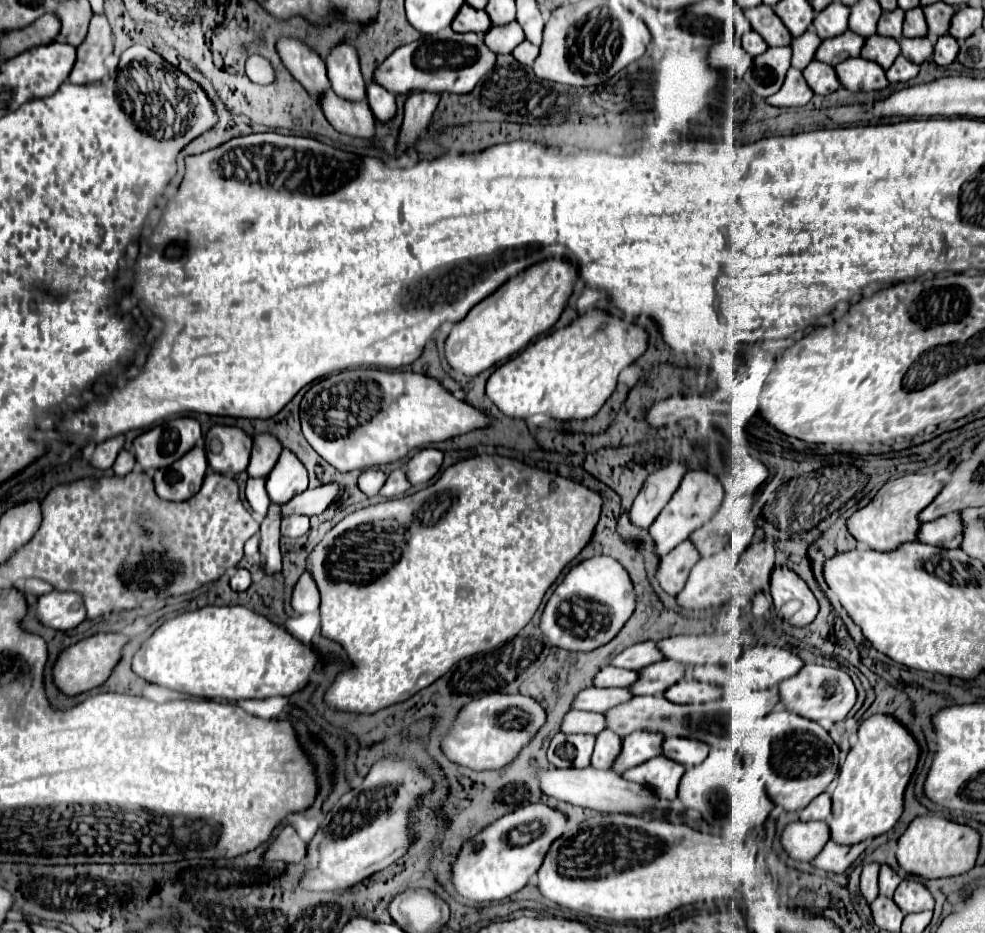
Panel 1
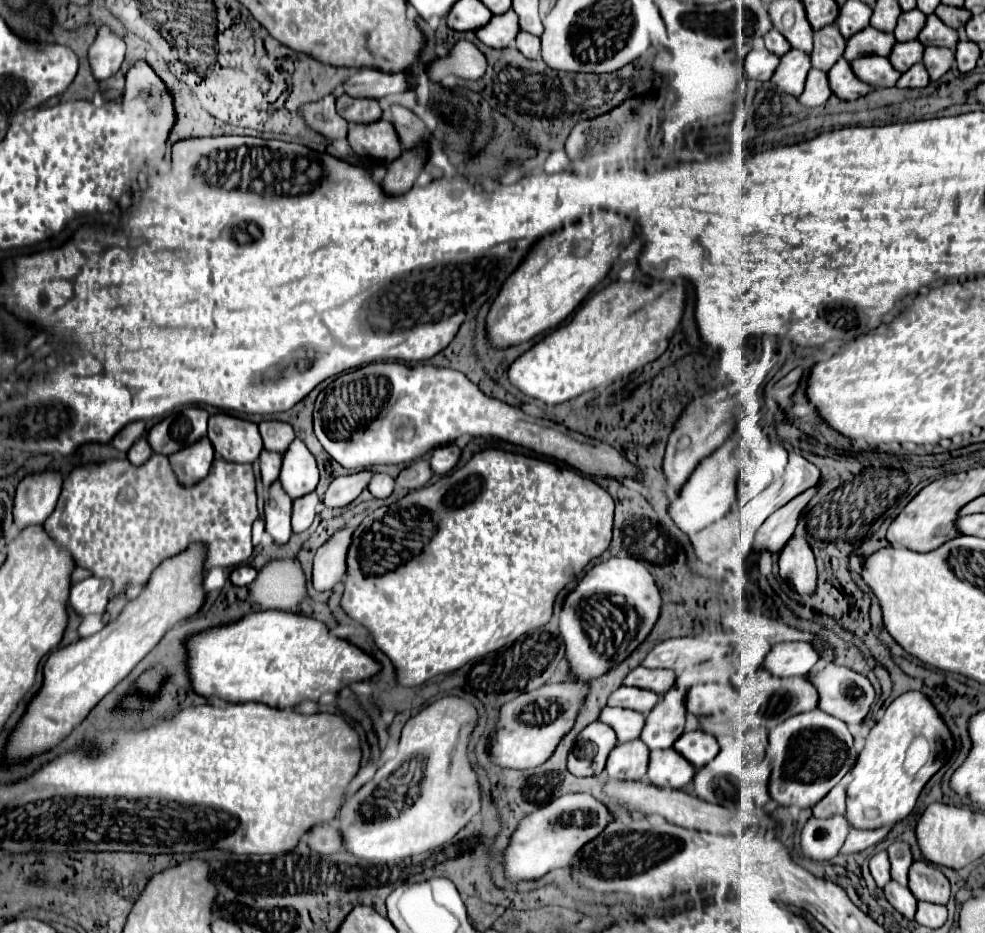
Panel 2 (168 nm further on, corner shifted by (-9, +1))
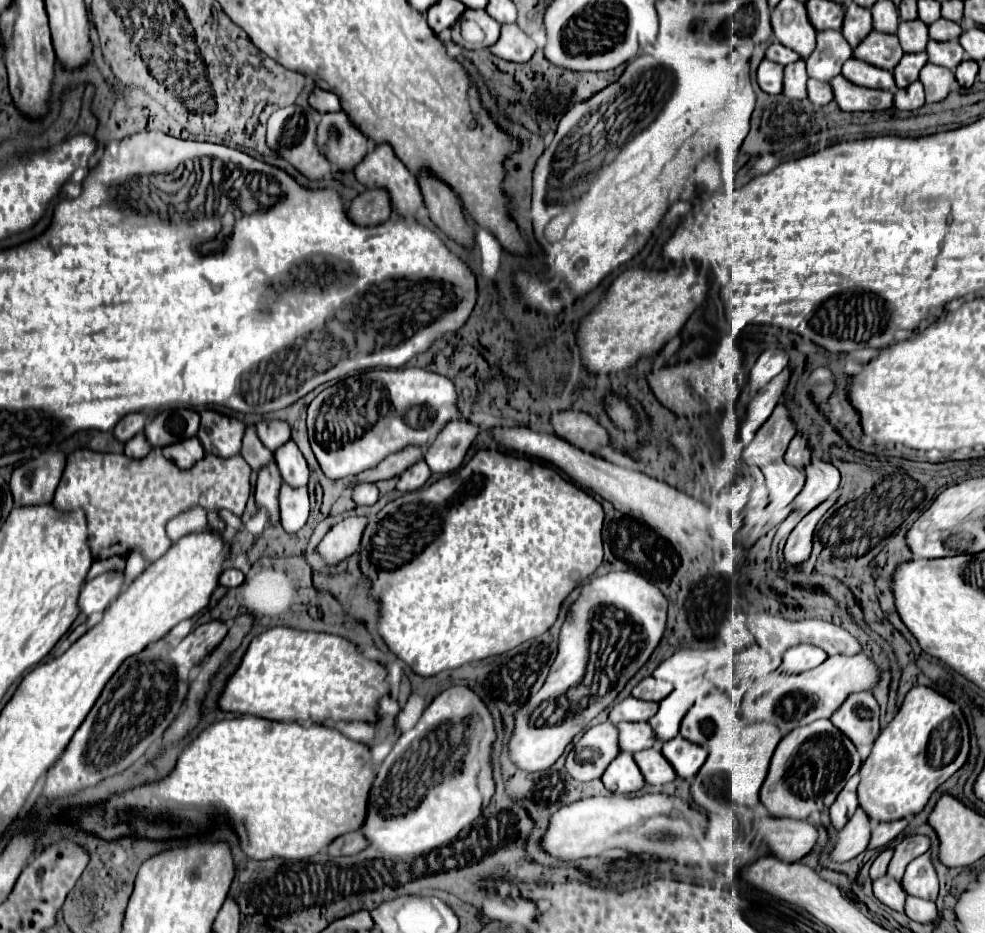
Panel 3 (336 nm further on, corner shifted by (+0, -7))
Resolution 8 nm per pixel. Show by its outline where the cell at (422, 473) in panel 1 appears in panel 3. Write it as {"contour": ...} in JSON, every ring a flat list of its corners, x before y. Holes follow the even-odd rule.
{"contour":[[468,418,450,420,424,454,430,470,436,474,448,474,448,472,456,470,462,464,470,444,474,442,476,436,478,436,476,422,472,422]]}

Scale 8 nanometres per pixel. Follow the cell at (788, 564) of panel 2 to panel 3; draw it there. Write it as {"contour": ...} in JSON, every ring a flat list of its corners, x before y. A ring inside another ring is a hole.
{"contour":[[832,494,828,500,824,500,820,506,816,506,812,512,808,512,802,522,792,530,792,534,788,536,786,548,784,548,784,558,788,564,800,564,804,562,810,552,812,552,812,540,814,540,814,532,818,522,822,520,822,516,838,502,838,494]]}

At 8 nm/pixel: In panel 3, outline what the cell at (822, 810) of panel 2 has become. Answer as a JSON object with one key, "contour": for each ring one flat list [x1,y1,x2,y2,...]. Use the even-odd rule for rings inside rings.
{"contour":[[844,788,838,794,836,802,830,806,832,826,842,828,856,810,858,810,858,794,856,794,856,788]]}

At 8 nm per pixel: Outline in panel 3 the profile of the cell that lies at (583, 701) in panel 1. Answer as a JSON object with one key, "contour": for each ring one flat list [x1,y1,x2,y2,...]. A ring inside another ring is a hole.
{"contour":[[630,696,630,698,614,704,614,708,610,710,610,722,612,724,618,724,618,722,644,722,644,720,650,720,656,712,658,712,656,702,642,702,638,698]]}

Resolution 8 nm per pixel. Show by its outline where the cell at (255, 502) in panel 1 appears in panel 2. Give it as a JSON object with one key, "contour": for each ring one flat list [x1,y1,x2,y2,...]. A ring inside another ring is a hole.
{"contour":[[263,450,259,456,259,466,261,466,261,480,263,480,263,488,265,492,271,488,271,484,279,478,279,470,281,470,281,456,277,452,267,452]]}

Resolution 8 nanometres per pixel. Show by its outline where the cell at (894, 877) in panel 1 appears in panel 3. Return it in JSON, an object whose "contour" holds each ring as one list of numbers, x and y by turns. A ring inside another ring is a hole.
{"contour":[[916,834,916,836,906,836,898,846,896,846,896,852,894,852,894,860,890,862,890,868,888,868,888,874,894,876,894,878,902,878,904,876,904,870,906,866,922,856,924,852,930,850,930,838,928,836,922,836,922,834]]}

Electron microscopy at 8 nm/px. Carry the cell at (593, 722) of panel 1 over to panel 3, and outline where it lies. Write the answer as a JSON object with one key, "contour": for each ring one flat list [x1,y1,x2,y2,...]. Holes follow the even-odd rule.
{"contour":[[622,722,618,724,618,732,620,732,618,734,620,750,630,754,652,748,656,744,654,730,650,728,648,722]]}

